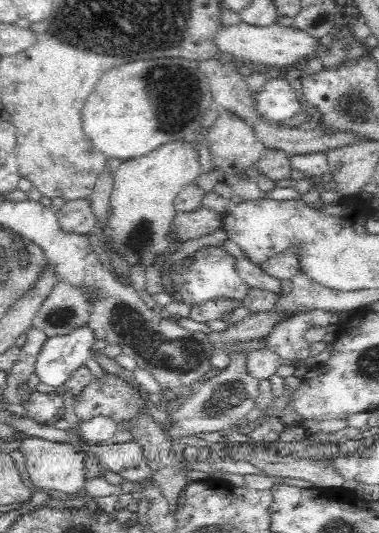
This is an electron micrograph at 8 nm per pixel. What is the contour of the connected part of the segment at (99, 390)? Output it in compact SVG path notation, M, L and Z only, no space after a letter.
M112 374L103 380L96 378L74 402L75 412L81 422L105 415L117 423L119 431L126 430L126 421L132 421L142 411L146 411L144 405L144 399L134 387Z

